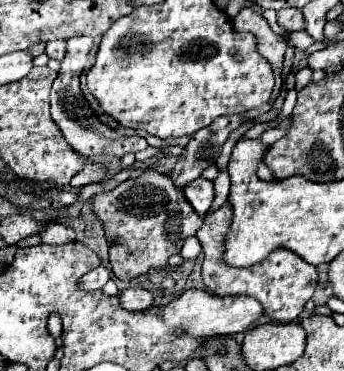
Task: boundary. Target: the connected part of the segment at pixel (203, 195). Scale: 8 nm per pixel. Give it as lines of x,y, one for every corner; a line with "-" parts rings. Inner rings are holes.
197,178
189,186
185,186
183,192
185,192
187,200
191,202
191,206
195,208
195,212
199,216
205,216
211,202
213,202
213,186
211,186
211,182
207,182
203,178

